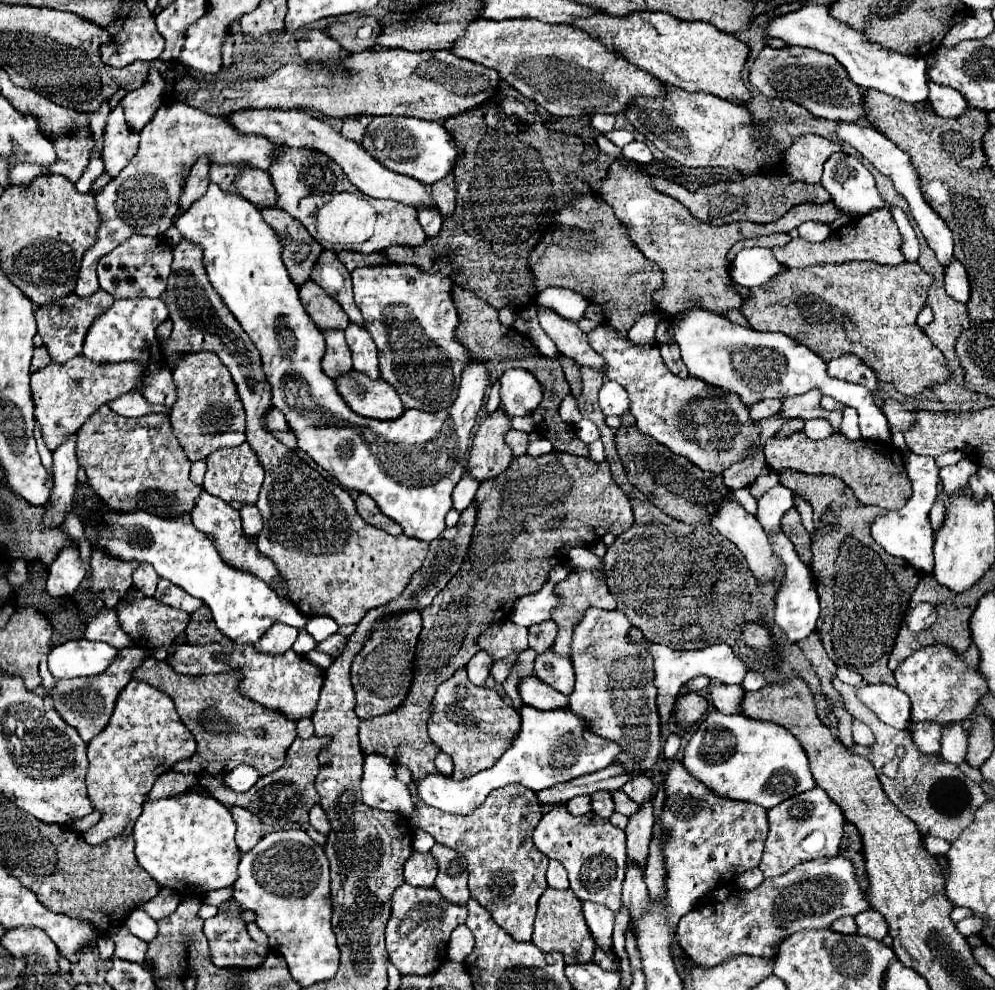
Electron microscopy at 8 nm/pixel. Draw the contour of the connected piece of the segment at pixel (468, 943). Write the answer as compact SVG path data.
M458 926L448 942L448 960L464 962L474 948L474 936L466 926Z

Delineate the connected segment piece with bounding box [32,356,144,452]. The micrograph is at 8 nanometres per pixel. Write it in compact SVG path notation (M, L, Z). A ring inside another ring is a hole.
M74 356L64 364L50 362L46 368L32 374L32 398L36 404L36 420L44 444L54 452L64 438L76 434L80 426L104 404L134 390L140 384L144 368L138 362L116 362L116 364L98 364L84 356Z

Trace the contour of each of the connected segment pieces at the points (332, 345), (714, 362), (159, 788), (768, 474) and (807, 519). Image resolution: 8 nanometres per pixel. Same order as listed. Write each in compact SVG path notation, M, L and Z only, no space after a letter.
M326 330L324 338L326 338L326 354L322 360L322 368L324 368L326 376L336 380L352 370L350 348L344 340L342 330Z
M694 306L682 310L676 316L674 340L680 346L682 360L688 366L690 376L700 378L706 384L712 384L724 392L736 394L746 408L766 398L782 400L786 396L796 396L812 388L820 388L822 394L832 396L834 400L840 400L842 404L858 410L860 432L864 440L890 442L892 438L888 420L884 418L884 412L874 404L868 388L828 378L826 362L822 362L806 346L792 342L792 338L788 338L786 334L764 334L752 328L742 328L720 314L712 314L700 306Z
M166 772L162 774L152 790L146 794L146 800L144 802L150 802L150 800L158 800L158 798L170 798L170 796L180 796L184 792L190 792L194 786L198 786L198 778L192 776L192 774L180 774L180 772Z
M764 466L764 470L760 472L760 476L756 478L756 482L750 486L750 492L752 492L752 496L758 500L758 498L762 498L762 494L766 492L766 490L770 490L772 486L776 486L778 484L778 474L772 474L772 470L768 470L768 466Z
M796 498L794 506L798 508L798 512L800 512L800 516L802 516L802 524L804 524L804 528L808 530L808 534L810 534L810 536L814 536L816 528L814 528L814 522L812 522L812 506L810 506L808 502L800 500L800 498Z

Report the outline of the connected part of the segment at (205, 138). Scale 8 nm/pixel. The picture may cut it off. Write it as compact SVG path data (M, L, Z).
M174 102L162 106L154 118L140 130L140 148L132 162L108 184L100 194L96 194L96 206L102 216L102 226L98 230L98 242L84 254L78 284L74 294L78 298L88 298L98 286L96 266L98 260L122 244L132 234L162 236L178 214L178 200L182 194L182 182L188 176L196 158L208 154L212 164L236 164L252 166L268 172L280 154L284 144L272 142L260 134L240 134L226 118L204 114L184 102Z

